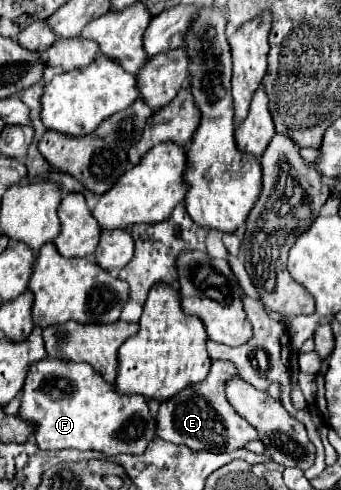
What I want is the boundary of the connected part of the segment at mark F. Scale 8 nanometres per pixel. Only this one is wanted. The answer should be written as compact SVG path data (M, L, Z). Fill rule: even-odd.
M43 359L29 367L19 417L35 425L35 439L39 449L79 449L79 451L99 451L103 455L119 455L119 453L133 453L139 455L145 451L149 441L155 437L155 419L149 415L147 401L143 397L119 397L111 383L103 381L103 377L85 363L73 361L57 361L57 359Z

